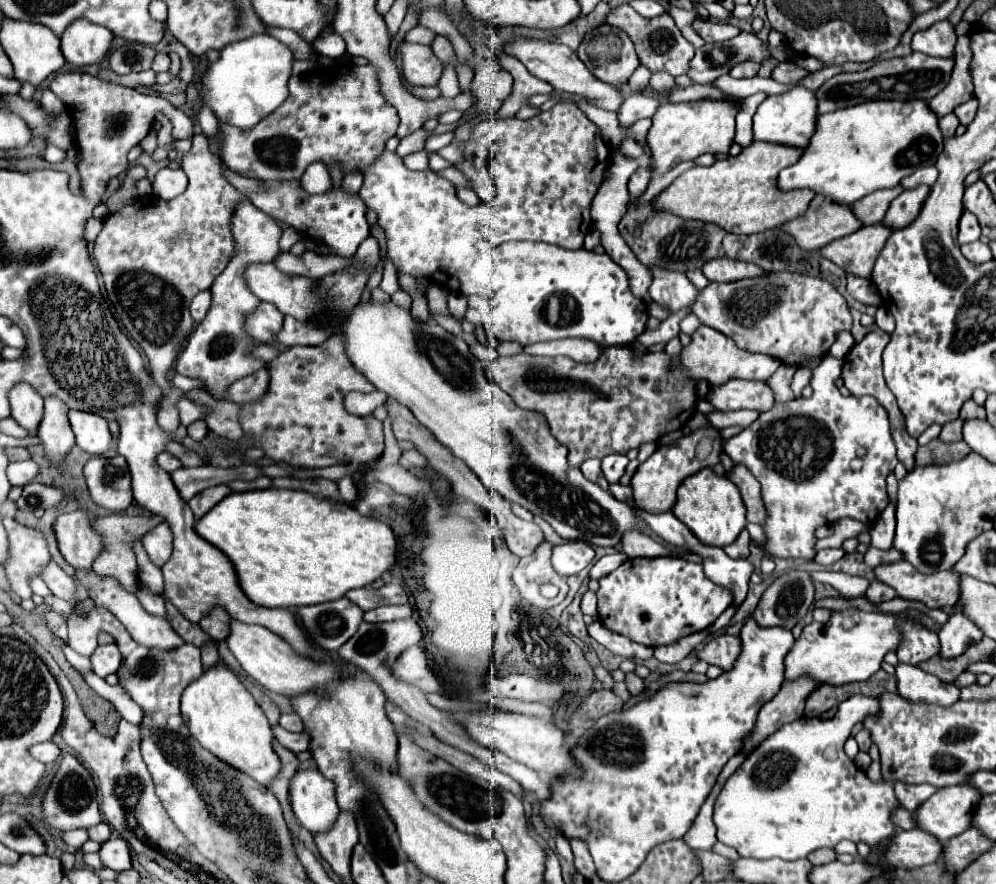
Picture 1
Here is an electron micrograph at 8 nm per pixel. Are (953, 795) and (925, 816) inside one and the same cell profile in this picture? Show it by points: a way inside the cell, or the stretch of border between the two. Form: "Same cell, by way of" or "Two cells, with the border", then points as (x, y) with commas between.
Same cell, by way of (939, 807)

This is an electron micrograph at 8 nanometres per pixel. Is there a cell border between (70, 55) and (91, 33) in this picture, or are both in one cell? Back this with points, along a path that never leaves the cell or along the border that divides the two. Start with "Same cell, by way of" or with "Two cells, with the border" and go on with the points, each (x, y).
Same cell, by way of (78, 43)

